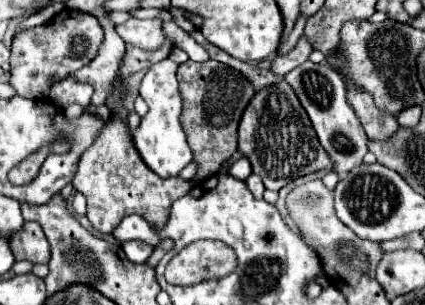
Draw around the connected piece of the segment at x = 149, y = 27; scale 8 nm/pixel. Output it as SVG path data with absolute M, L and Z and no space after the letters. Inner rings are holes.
M134 20L116 26L116 32L126 44L132 44L140 50L154 52L162 46L164 34L162 34L162 22L160 20Z

